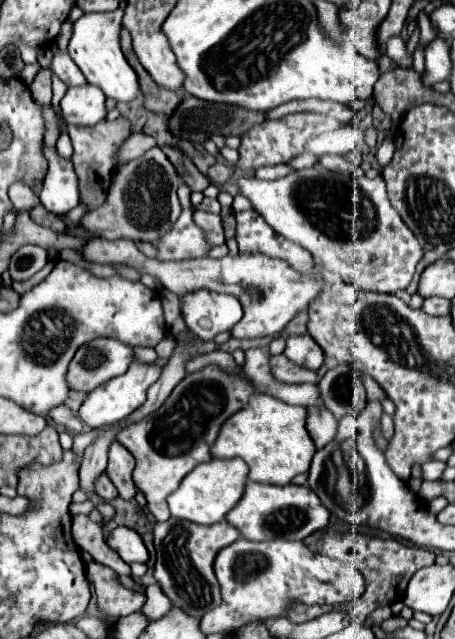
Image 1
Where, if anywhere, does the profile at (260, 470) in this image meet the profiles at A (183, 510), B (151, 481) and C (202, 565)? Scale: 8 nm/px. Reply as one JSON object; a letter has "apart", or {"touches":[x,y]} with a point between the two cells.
{"A":{"touches":[236,457]},"B":{"touches":[225,421]},"C":"apart"}

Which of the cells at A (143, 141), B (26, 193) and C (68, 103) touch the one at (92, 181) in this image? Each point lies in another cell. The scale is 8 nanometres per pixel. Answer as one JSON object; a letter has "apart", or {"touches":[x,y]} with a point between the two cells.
{"A":{"touches":[117,148]},"B":"apart","C":{"touches":[85,125]}}

